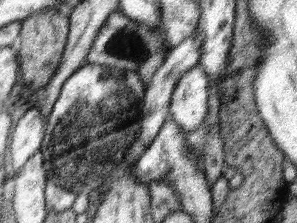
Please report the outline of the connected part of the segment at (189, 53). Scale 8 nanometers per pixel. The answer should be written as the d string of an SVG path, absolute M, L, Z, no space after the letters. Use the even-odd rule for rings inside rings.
M196 28L196 30L192 31L186 38L184 38L184 40L182 40L182 42L179 42L176 46L173 46L168 50L164 62L151 76L151 81L145 88L145 97L142 109L143 115L140 120L141 133L139 136L139 145L143 145L145 149L154 142L160 127L167 119L172 91L175 89L178 80L181 79L181 76L184 73L190 71L193 66L198 65L203 44L204 35L200 30L198 30L198 28Z

